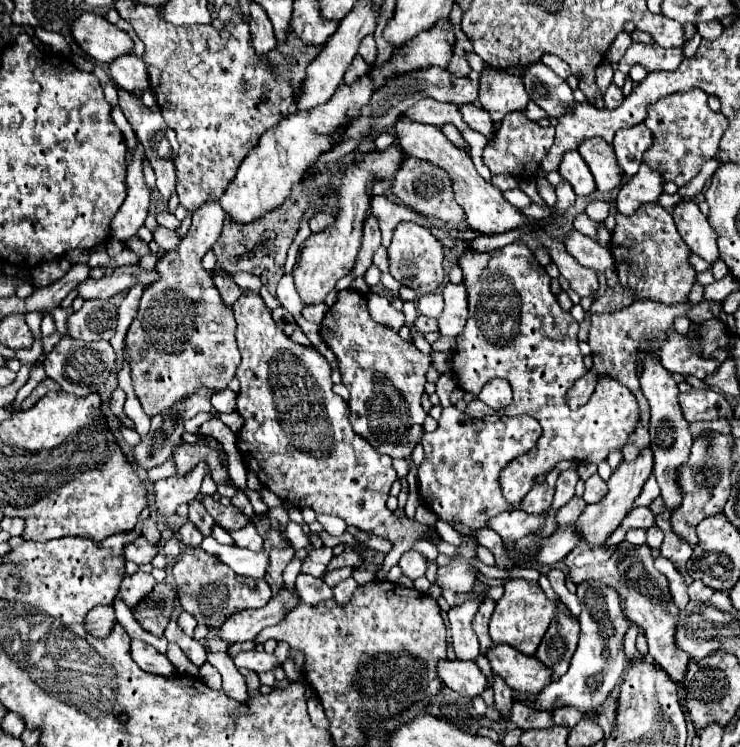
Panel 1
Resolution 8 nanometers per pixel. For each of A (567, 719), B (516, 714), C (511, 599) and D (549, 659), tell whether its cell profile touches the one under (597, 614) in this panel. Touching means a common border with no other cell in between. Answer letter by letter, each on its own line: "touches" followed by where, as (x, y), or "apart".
A: touches (571, 707)
B: touches (541, 710)
C: apart
D: touches (574, 651)

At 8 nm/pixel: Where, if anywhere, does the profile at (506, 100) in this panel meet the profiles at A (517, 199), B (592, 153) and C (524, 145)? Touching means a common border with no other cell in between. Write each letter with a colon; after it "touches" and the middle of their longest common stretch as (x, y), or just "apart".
A: apart
B: apart
C: touches (511, 112)

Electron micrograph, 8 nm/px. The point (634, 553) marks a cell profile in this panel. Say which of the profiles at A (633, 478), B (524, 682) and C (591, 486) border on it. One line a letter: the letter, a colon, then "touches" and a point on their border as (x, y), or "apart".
A: touches (590, 546)
B: apart
C: apart

